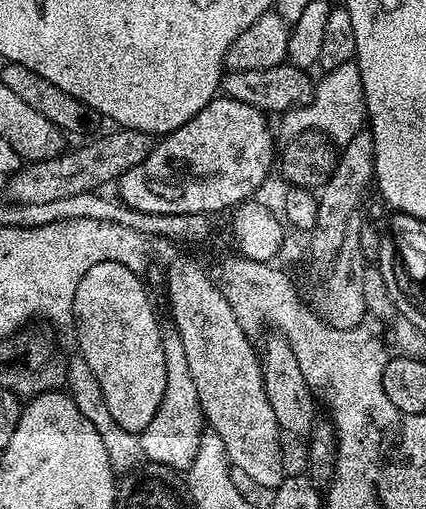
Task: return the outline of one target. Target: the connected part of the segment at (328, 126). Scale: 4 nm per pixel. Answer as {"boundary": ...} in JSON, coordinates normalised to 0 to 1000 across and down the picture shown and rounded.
{"boundary":[[[819,122],[789,136],[763,141],[735,169],[732,194],[723,204],[688,210],[660,224],[648,261],[660,279],[676,279],[714,259],[749,257],[768,265],[772,275],[793,289],[805,289],[836,273],[847,250],[862,240],[857,179],[850,175],[847,143],[836,124]]]}

